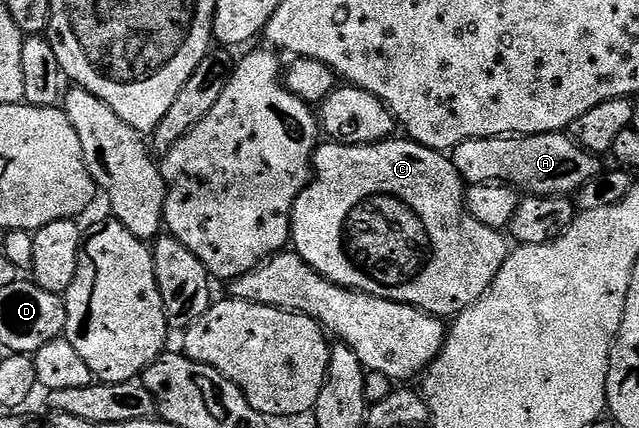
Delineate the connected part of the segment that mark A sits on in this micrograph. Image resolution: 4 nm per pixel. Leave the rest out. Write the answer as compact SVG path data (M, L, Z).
M564 131L529 137L476 137L472 141L460 142L451 150L450 156L458 175L462 175L468 185L503 183L533 197L575 194L602 169L596 162L599 160Z

